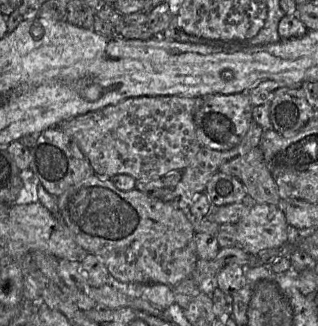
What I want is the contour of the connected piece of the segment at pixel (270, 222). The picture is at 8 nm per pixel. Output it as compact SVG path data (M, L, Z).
M253 203L235 226L236 246L248 254L286 246L289 225L276 206Z

